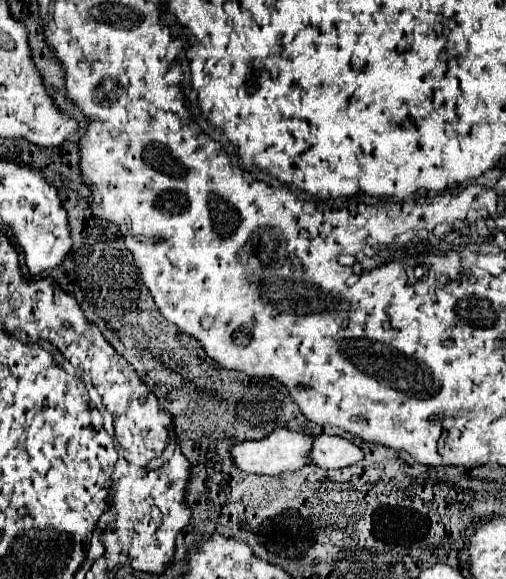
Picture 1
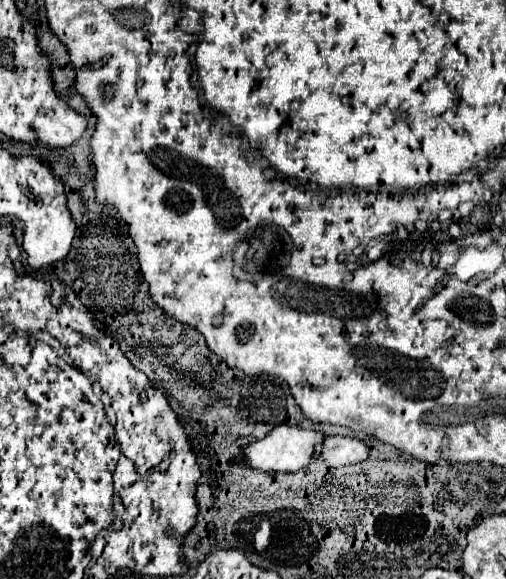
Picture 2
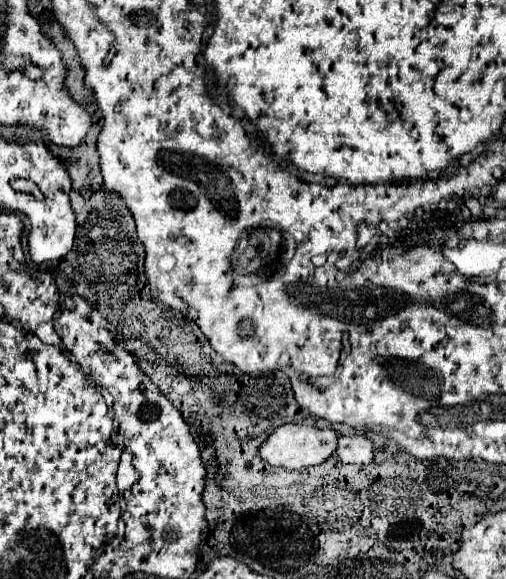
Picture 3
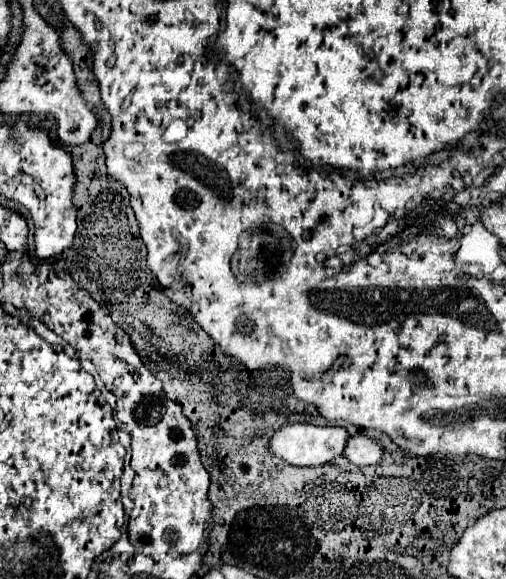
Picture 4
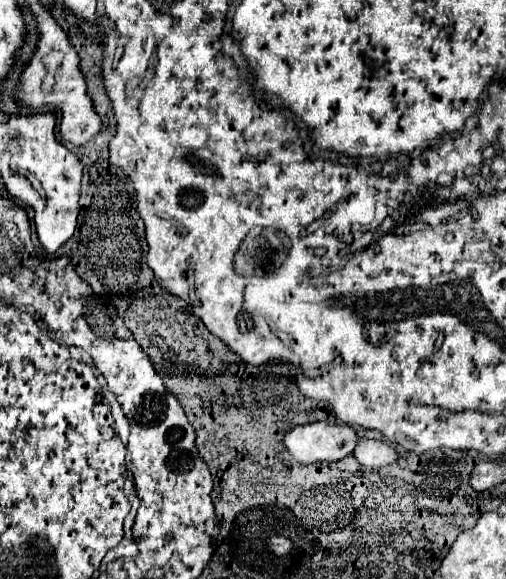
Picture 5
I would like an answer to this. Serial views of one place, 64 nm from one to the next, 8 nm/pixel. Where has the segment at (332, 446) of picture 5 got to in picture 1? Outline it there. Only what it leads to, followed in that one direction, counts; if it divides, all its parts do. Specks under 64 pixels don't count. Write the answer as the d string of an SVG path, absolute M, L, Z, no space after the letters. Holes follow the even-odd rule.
M276 428L272 434L268 434L262 440L256 442L242 442L232 448L232 460L234 464L248 472L248 474L282 474L282 472L296 472L310 464L308 452L312 450L312 436L306 432L294 432L288 428Z

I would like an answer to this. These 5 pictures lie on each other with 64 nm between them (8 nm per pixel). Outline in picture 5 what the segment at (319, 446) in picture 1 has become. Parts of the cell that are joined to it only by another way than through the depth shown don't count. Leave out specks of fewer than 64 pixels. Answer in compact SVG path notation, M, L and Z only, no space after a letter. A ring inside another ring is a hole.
M360 438L358 446L354 448L354 458L362 464L362 466L390 466L394 462L398 462L400 454L388 446L386 442L380 440L368 440L368 438Z

